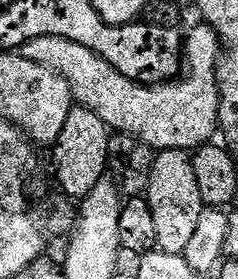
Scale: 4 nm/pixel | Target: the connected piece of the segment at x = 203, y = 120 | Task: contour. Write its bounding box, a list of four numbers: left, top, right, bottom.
[20,22,220,152]

